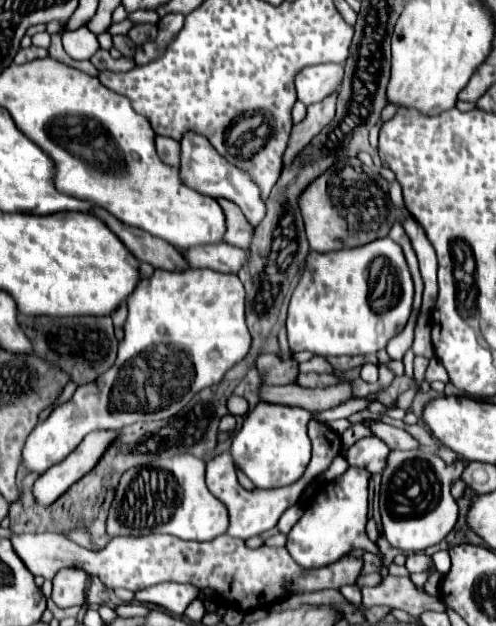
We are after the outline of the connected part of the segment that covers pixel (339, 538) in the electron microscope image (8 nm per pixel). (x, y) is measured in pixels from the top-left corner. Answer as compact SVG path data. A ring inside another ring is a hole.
M349 467L343 475L329 481L319 493L315 493L311 505L287 535L285 547L289 549L289 555L297 561L297 565L301 565L303 569L325 567L339 561L353 549L373 551L373 554L383 561L383 555L378 547L375 547L375 543L365 533L369 475L371 473L367 469Z

